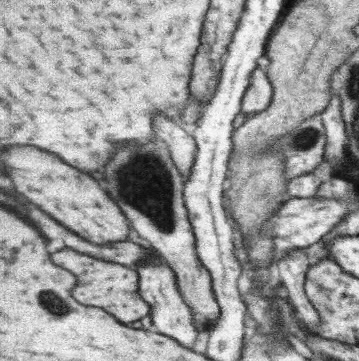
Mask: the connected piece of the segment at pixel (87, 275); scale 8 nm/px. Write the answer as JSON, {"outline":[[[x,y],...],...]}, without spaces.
{"outline":[[[71,248],[55,252],[51,258],[55,260],[55,264],[67,268],[69,272],[73,272],[77,276],[77,286],[73,288],[73,296],[81,304],[104,308],[123,324],[137,322],[137,320],[151,314],[151,304],[147,304],[147,301],[143,300],[143,296],[139,293],[140,274],[137,269],[103,262],[103,260],[91,258],[87,254],[71,250]]]}

